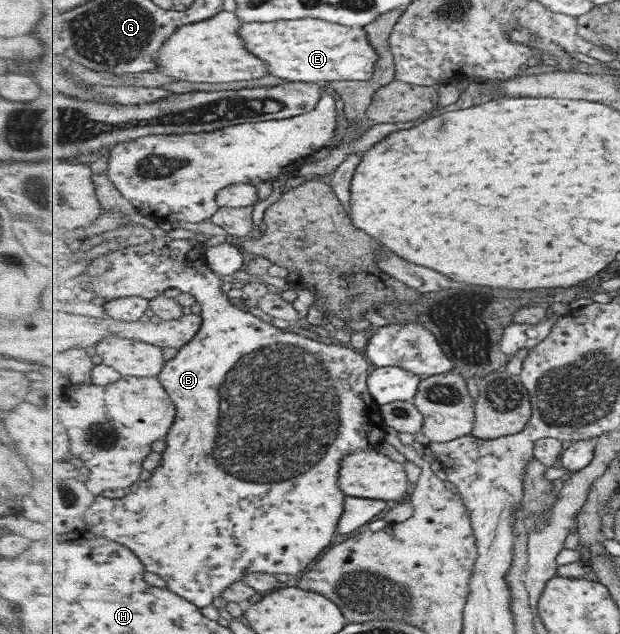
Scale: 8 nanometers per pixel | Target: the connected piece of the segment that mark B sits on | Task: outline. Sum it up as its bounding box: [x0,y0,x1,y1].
[65,227,387,608]

